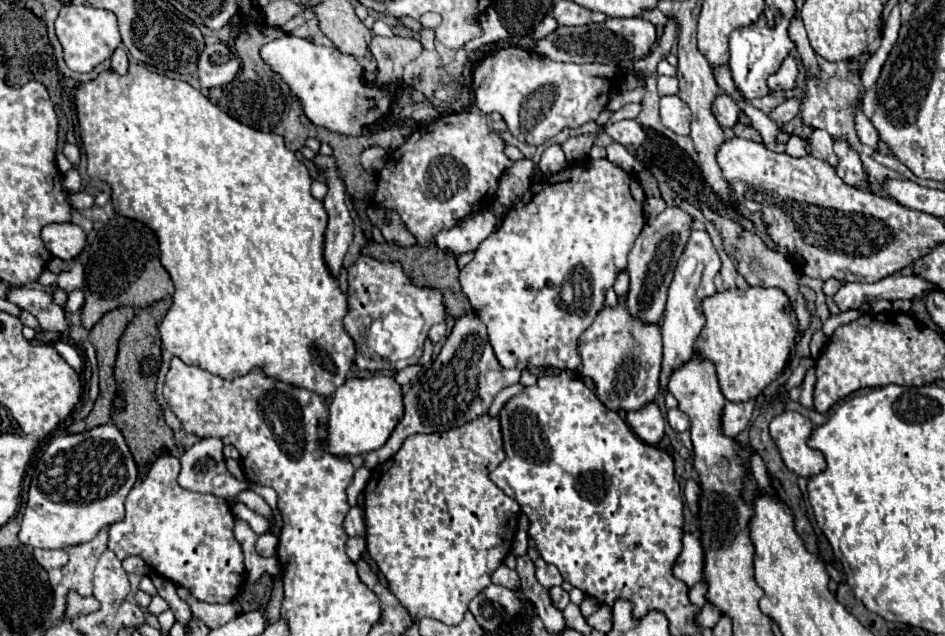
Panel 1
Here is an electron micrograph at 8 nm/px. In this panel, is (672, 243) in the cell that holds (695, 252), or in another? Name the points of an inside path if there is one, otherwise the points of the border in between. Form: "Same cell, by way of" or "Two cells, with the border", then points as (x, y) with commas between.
Two cells, with the border (660, 323), (665, 313), (668, 289), (673, 281), (675, 268), (694, 230)

